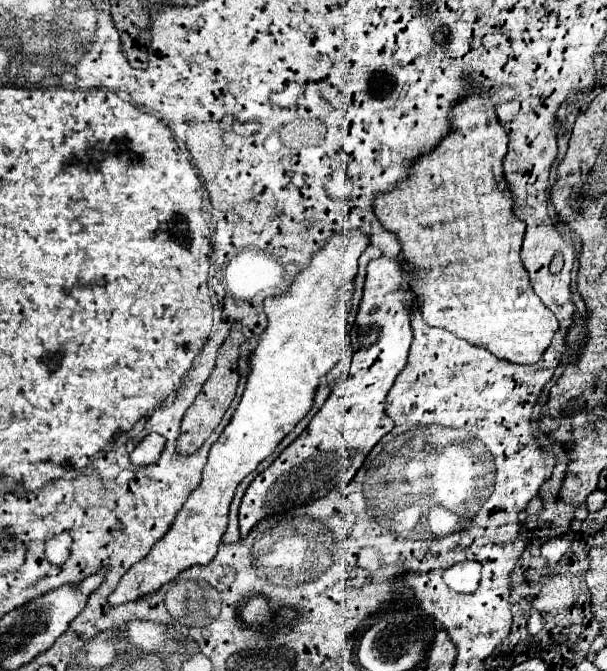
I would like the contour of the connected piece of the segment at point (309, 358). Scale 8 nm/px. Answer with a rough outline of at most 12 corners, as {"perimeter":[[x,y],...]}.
{"perimeter":[[361,232],[283,296],[199,486],[109,596],[209,564],[239,482],[311,410],[347,334]]}

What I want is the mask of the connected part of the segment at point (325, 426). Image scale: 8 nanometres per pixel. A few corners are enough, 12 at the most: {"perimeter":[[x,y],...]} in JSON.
{"perimeter":[[371,260],[351,370],[249,484],[241,538],[347,484],[393,430],[415,294]]}

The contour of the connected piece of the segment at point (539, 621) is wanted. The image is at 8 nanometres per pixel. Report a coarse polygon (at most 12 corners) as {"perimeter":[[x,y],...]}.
{"perimeter":[[531,608],[527,630],[529,634],[541,632],[543,616]]}

